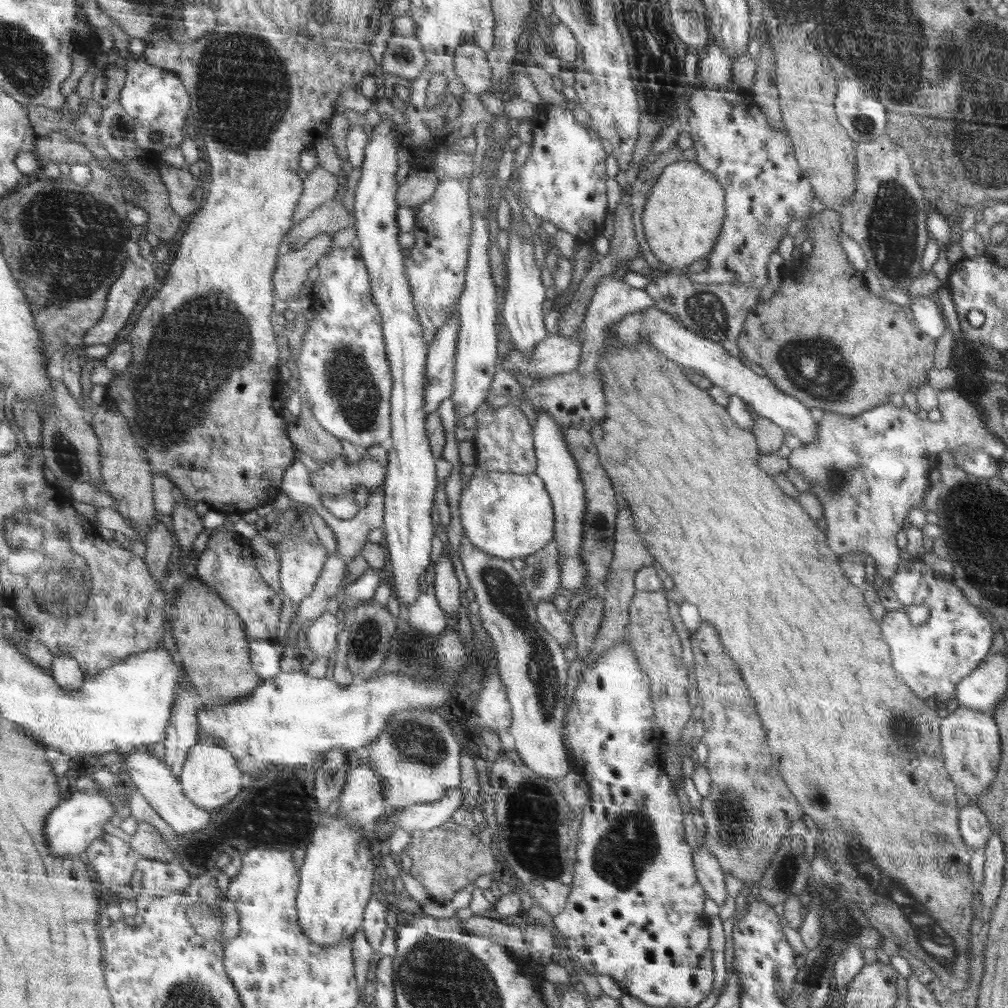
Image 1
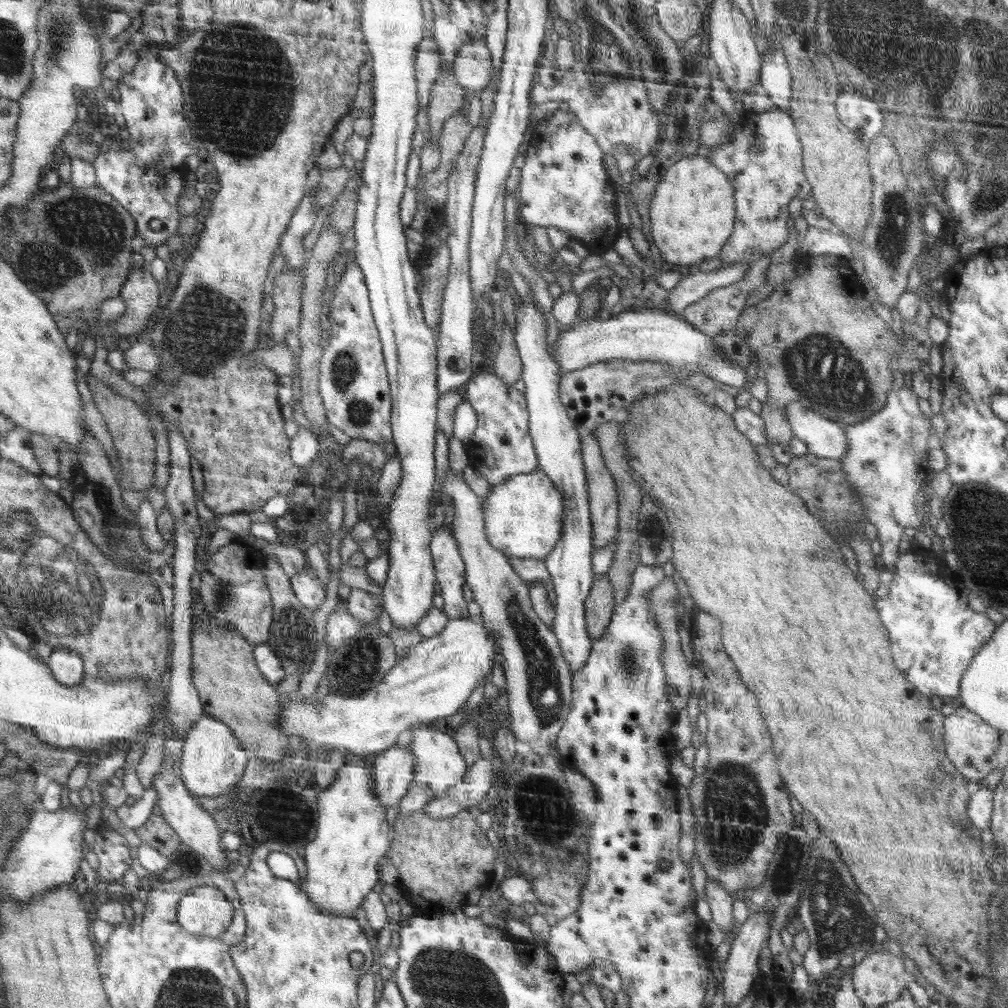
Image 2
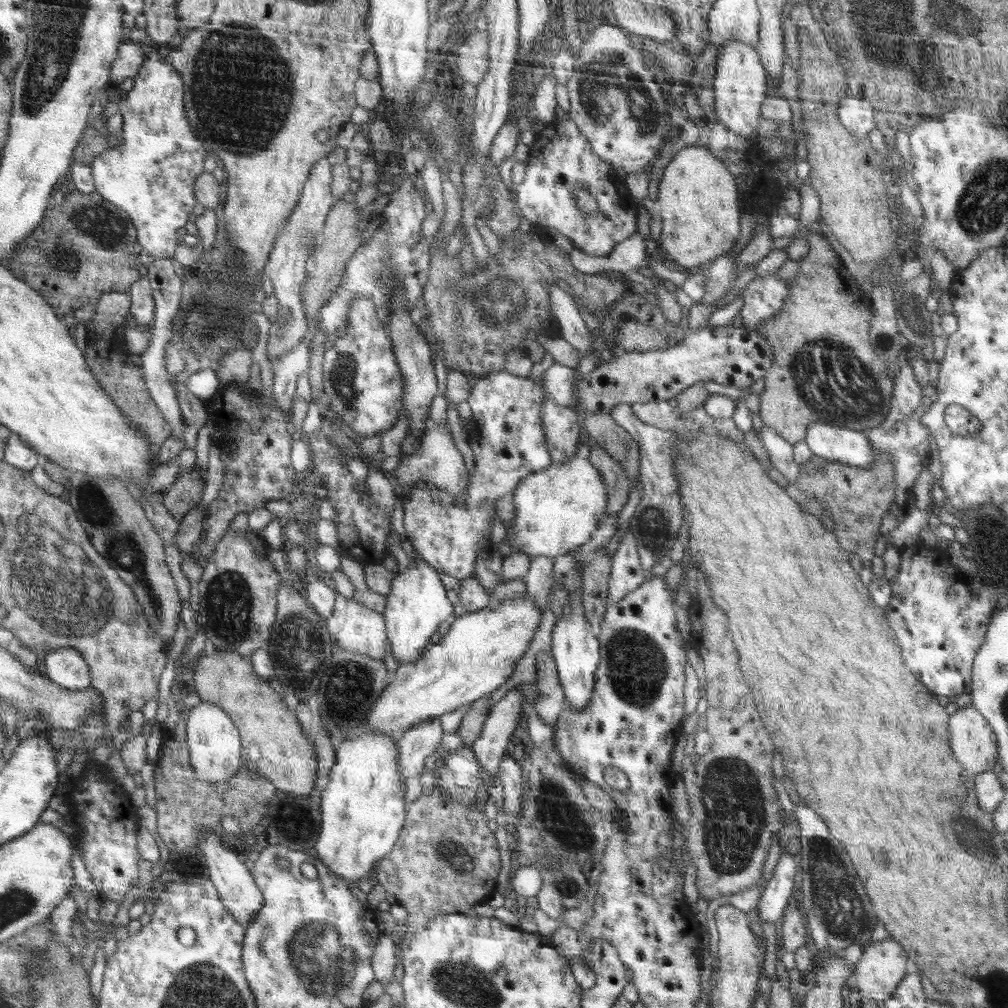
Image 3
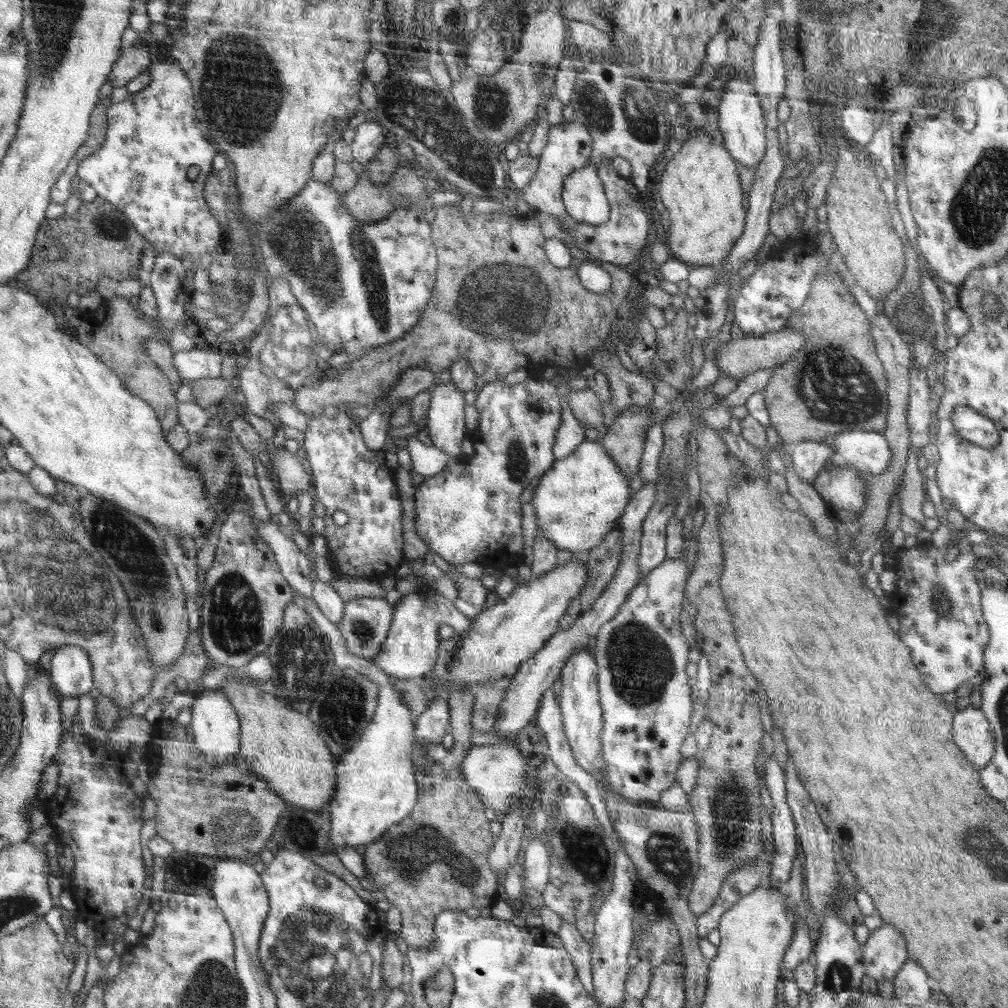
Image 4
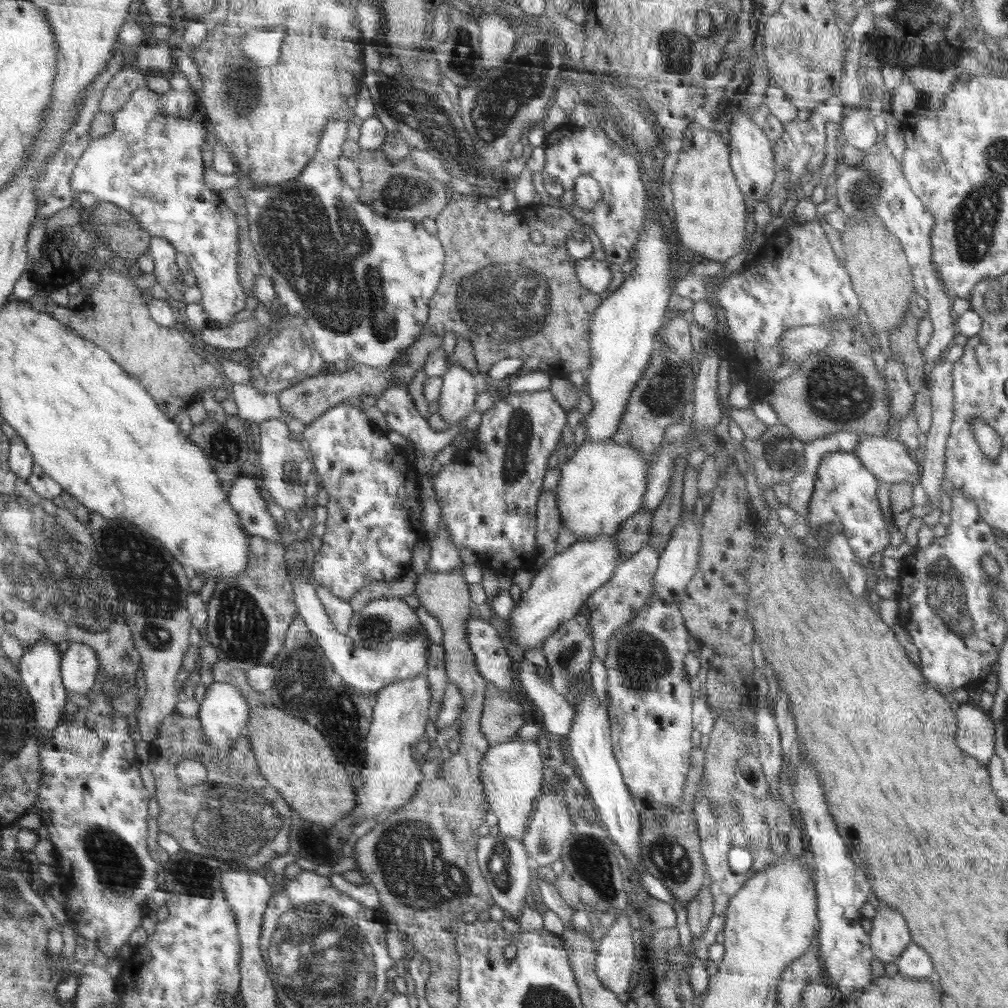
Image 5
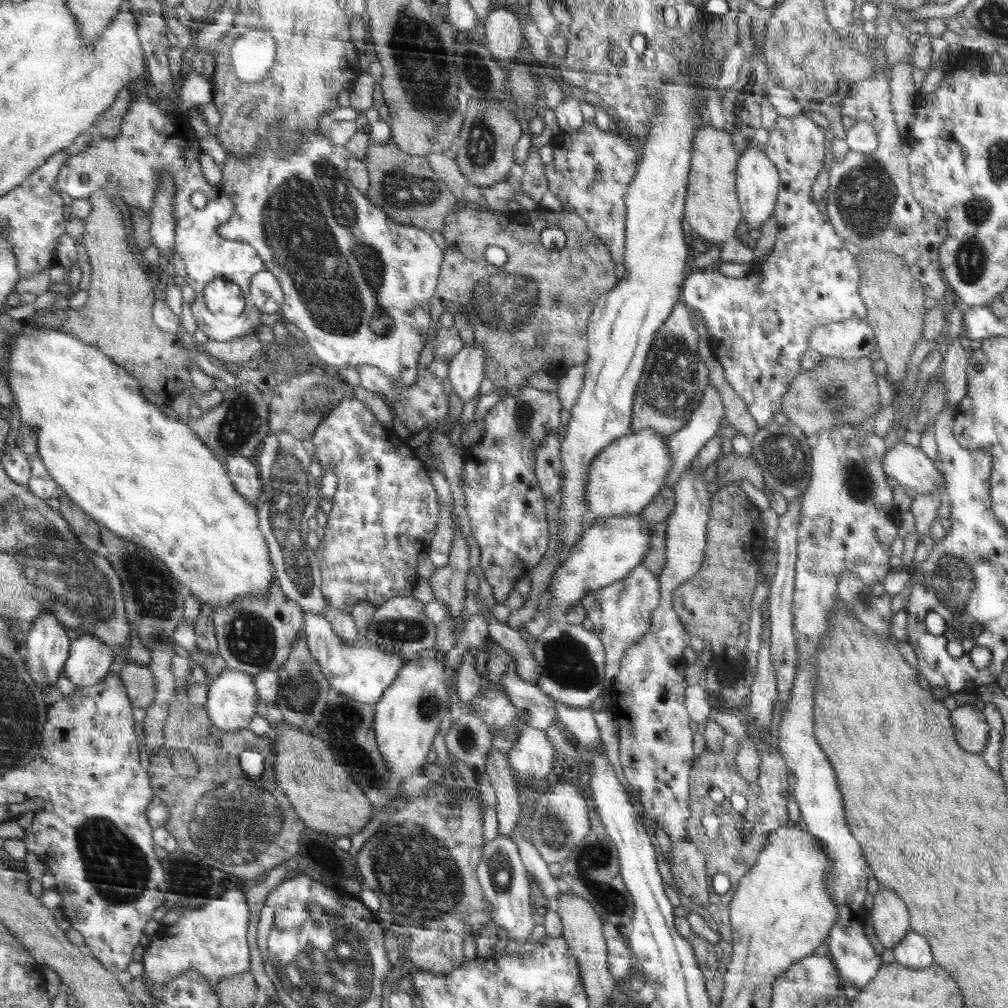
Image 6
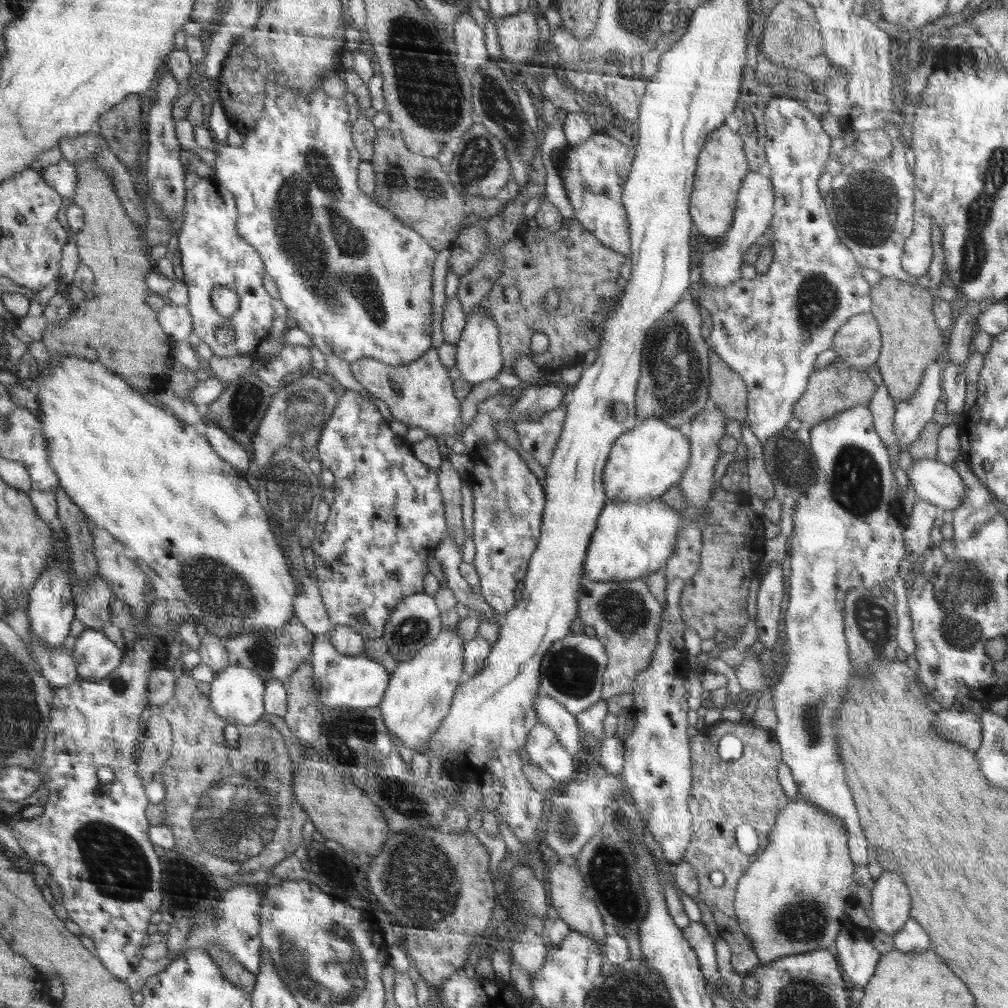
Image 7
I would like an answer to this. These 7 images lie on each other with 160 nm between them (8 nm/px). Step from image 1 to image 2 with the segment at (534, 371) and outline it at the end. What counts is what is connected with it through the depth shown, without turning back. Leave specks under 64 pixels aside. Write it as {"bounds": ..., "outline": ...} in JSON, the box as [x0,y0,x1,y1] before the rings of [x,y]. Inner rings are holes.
{"bounds":[550,308,847,460],"outline":[[[639,308],[638,310],[618,309],[610,319],[589,319],[577,321],[567,331],[557,332],[550,348],[552,359],[559,364],[561,373],[580,370],[600,362],[621,359],[622,361],[665,361],[674,368],[701,368],[712,380],[734,388],[749,388],[752,399],[763,405],[769,397],[766,379],[757,377],[749,383],[747,374],[741,366],[724,360],[718,352],[719,348],[711,337],[700,332],[682,317],[668,314],[657,308]],[[787,402],[785,420],[789,422],[794,437],[806,443],[810,454],[840,460],[847,453],[844,424],[832,422],[799,402]]]}

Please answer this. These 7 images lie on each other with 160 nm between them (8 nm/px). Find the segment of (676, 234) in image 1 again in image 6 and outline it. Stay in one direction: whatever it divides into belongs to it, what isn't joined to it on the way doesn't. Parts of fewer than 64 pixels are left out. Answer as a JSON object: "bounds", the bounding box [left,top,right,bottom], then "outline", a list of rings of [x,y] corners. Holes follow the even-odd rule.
{"bounds":[684,125,754,265],"outline":[[[711,125],[699,128],[694,136],[684,220],[705,242],[714,242],[720,246],[719,258],[722,261],[754,265],[753,249],[746,244],[745,239],[735,237],[736,228],[742,220],[735,190],[738,159],[732,137],[725,129],[715,129]]]}

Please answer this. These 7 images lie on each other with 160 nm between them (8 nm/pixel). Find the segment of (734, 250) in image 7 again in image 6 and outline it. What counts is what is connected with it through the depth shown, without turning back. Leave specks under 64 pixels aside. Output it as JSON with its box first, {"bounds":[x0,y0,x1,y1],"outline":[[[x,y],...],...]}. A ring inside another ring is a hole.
{"bounds":[735,146,780,228],"outline":[[[748,146],[744,154],[739,157],[735,170],[736,182],[735,190],[739,200],[739,208],[742,220],[749,228],[759,228],[774,214],[778,189],[780,188],[779,172],[774,163],[766,157],[764,152],[758,150],[756,146]]]}

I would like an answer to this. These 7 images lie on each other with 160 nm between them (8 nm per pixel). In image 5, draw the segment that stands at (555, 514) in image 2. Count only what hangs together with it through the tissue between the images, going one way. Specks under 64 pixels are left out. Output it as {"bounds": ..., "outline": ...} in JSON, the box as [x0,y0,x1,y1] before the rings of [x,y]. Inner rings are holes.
{"bounds":[555,441,650,542],"outline":[[[584,441],[572,458],[565,460],[560,469],[560,476],[555,491],[555,499],[561,524],[572,531],[577,542],[588,540],[599,534],[615,534],[621,524],[638,513],[644,506],[647,492],[646,461],[650,456],[643,454],[639,447],[608,441]]]}

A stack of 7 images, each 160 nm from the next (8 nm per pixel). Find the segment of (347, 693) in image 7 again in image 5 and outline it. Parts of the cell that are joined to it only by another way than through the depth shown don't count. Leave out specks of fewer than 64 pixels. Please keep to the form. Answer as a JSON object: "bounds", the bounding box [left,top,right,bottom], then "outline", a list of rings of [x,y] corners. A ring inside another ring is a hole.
{"bounds":[290,574,430,694],"outline":[[[300,574],[290,579],[295,592],[295,603],[298,604],[299,617],[304,620],[306,628],[314,634],[317,643],[322,647],[330,661],[336,677],[342,679],[360,694],[376,694],[392,682],[414,678],[427,670],[427,658],[430,656],[430,641],[420,631],[410,631],[403,637],[382,644],[378,648],[357,646],[347,635],[336,630],[327,611],[318,599],[315,584],[302,580]]]}

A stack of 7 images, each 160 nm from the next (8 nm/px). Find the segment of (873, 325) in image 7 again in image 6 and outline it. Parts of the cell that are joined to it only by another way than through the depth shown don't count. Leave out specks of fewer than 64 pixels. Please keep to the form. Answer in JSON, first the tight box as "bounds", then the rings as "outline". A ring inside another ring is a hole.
{"bounds":[808,318,876,361],"outline":[[[850,318],[812,329],[808,349],[824,357],[840,357],[845,361],[869,357],[876,343],[871,326],[865,319]]]}

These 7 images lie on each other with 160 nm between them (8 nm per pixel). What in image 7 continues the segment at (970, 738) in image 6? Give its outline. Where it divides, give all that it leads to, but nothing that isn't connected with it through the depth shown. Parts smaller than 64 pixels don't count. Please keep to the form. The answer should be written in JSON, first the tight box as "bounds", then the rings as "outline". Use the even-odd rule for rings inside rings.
{"bounds":[935,710,981,751],"outline":[[[942,710],[935,718],[937,733],[946,740],[957,742],[968,750],[975,751],[981,745],[981,717],[975,713]]]}

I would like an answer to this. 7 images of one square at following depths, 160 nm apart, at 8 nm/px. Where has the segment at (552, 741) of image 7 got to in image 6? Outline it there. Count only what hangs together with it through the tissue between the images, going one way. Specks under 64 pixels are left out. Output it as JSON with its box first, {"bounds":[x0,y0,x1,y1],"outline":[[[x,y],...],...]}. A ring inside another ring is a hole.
{"bounds":[507,727,554,791],"outline":[[[527,727],[521,730],[519,733],[518,740],[516,741],[516,744],[507,752],[507,759],[510,765],[510,768],[512,769],[513,774],[513,781],[515,783],[516,787],[516,780],[521,780],[521,782],[529,782],[530,788],[528,790],[522,790],[529,791],[529,790],[537,790],[538,787],[542,784],[542,782],[546,779],[552,778],[552,768],[554,766],[554,747],[552,743],[548,740],[548,737],[546,736],[546,733],[544,730]]]}

